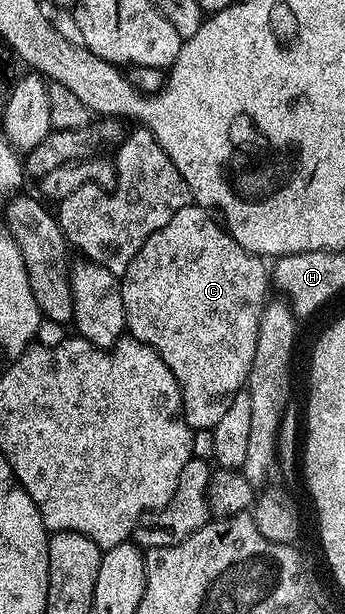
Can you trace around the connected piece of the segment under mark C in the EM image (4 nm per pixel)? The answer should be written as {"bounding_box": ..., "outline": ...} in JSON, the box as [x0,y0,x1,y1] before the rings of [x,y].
{"bounding_box":[120,205,271,432],"outline":[[[190,205],[179,209],[163,229],[155,229],[143,241],[139,253],[120,276],[128,334],[163,357],[181,390],[181,414],[194,432],[208,432],[219,425],[227,405],[248,384],[255,341],[259,341],[259,321],[267,302],[265,290],[271,287],[265,263],[262,256],[253,255],[232,239],[206,208]]]}

